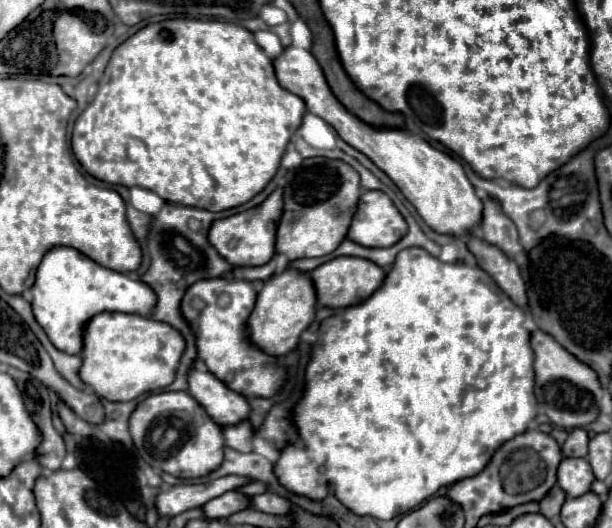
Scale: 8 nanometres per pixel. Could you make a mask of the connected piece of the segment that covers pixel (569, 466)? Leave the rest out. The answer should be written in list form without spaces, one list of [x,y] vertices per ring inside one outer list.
[[[585,457],[563,459],[557,469],[557,483],[567,493],[567,497],[579,497],[591,489],[593,471]]]

